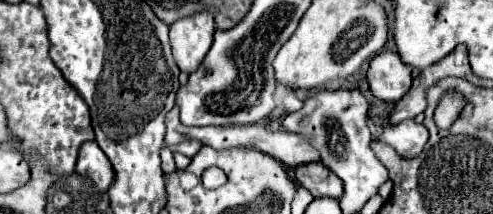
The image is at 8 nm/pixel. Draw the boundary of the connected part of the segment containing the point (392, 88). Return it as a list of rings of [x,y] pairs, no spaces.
[[[384,50],[376,54],[368,68],[370,92],[384,102],[398,102],[412,84],[412,68],[400,60],[396,52]]]

